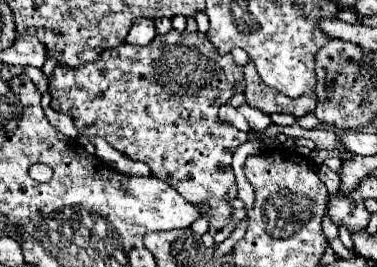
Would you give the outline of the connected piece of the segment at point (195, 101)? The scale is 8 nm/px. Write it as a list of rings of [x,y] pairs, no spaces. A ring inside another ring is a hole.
[[[176,29],[166,35],[158,35],[146,47],[122,43],[116,49],[106,49],[96,61],[80,65],[80,69],[58,65],[48,77],[52,109],[72,115],[80,135],[88,139],[104,139],[126,157],[146,163],[154,177],[160,177],[160,181],[172,185],[188,203],[204,207],[210,223],[208,233],[216,243],[222,243],[234,229],[234,223],[228,221],[232,209],[226,203],[236,197],[236,181],[230,163],[236,147],[248,139],[246,133],[222,123],[218,119],[218,109],[236,93],[242,93],[244,85],[242,67],[236,65],[230,53],[216,53],[216,47],[212,47],[208,37],[200,31],[188,33]]]

